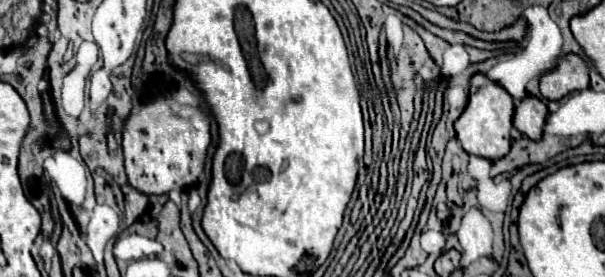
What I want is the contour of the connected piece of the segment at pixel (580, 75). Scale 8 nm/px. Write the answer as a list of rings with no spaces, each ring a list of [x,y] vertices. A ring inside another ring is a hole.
[[[568,53],[558,61],[558,65],[544,73],[540,79],[540,93],[548,101],[558,101],[572,91],[588,89],[588,65],[574,53]]]

